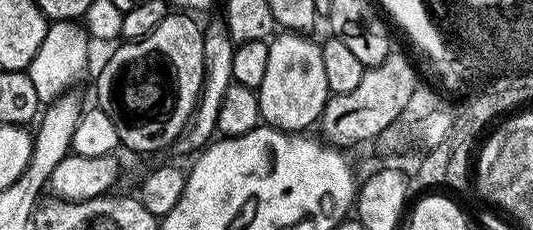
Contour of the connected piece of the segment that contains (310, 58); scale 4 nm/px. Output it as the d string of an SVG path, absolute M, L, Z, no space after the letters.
M283 30L269 43L265 79L257 90L259 118L268 128L282 128L284 132L302 133L316 123L327 104L327 75L323 49L311 44L311 36L298 31Z

